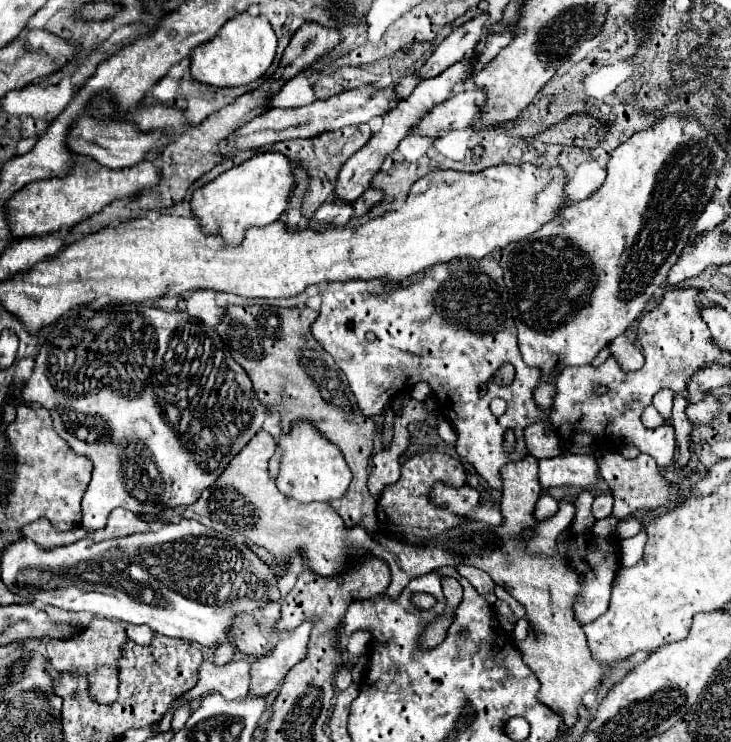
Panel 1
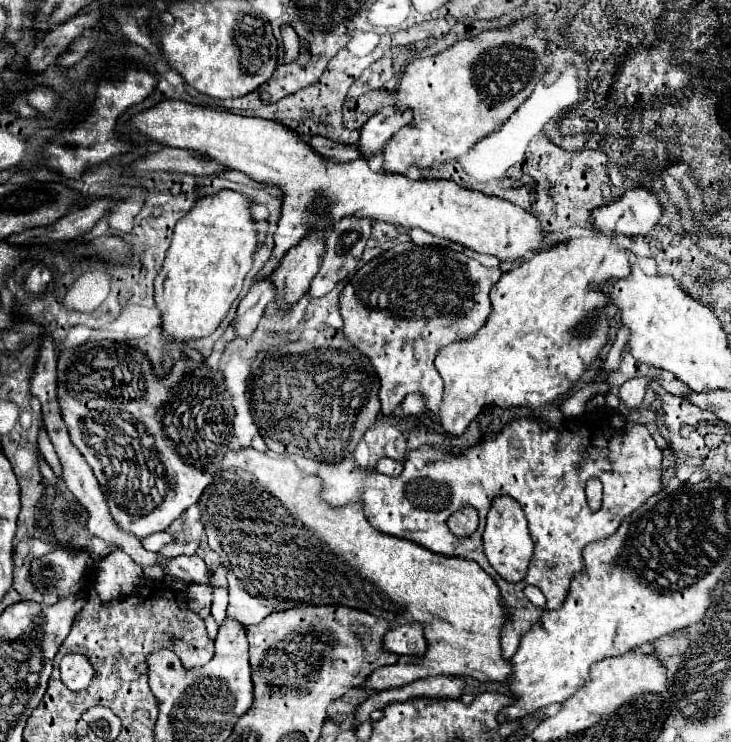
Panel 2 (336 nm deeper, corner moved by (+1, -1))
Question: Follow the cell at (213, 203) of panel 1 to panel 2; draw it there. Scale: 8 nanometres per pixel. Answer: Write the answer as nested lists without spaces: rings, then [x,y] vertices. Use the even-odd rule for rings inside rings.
[[[220,189],[212,195],[200,197],[194,207],[176,223],[164,267],[156,277],[156,305],[162,311],[164,333],[174,341],[188,341],[210,335],[228,315],[234,299],[242,291],[246,273],[252,269],[252,255],[258,243],[256,221],[252,217],[254,199],[232,189]]]

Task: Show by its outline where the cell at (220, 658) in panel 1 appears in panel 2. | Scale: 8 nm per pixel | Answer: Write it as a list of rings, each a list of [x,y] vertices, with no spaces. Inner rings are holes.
[[[252,447],[228,451],[212,483],[202,493],[198,507],[200,521],[206,527],[208,545],[218,553],[222,565],[228,571],[230,603],[226,615],[244,627],[260,623],[274,611],[300,605],[346,605],[372,613],[374,617],[384,617],[392,623],[392,627],[406,625],[410,621],[420,621],[426,625],[424,637],[428,641],[430,659],[414,656],[403,662],[400,658],[396,664],[380,667],[370,677],[366,677],[360,689],[364,693],[376,693],[372,693],[356,707],[356,725],[368,721],[372,711],[382,709],[382,705],[392,701],[404,701],[422,695],[458,699],[462,695],[462,681],[444,675],[468,675],[478,681],[494,683],[506,683],[512,675],[512,663],[502,657],[500,649],[500,633],[504,623],[510,619],[510,613],[502,605],[498,585],[478,563],[470,559],[438,555],[414,541],[380,533],[366,521],[358,503],[348,507],[328,507],[328,503],[320,499],[320,479],[302,471],[294,461],[270,457]]]

